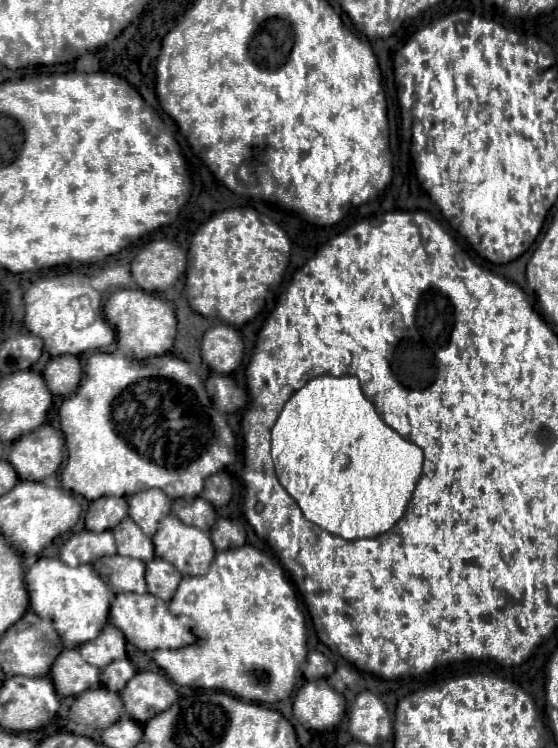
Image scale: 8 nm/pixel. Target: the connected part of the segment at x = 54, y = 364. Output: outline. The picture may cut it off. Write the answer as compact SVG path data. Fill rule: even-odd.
M55 356L43 370L47 388L55 396L65 396L75 392L81 382L81 362L77 356Z

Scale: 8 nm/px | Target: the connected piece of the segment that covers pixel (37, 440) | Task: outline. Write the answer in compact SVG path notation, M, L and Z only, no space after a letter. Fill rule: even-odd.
M49 424L15 440L9 452L9 464L21 480L45 480L57 472L63 462L63 436Z

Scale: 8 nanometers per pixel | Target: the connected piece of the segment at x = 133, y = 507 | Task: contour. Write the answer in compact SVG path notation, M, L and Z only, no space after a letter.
M159 488L143 490L127 498L129 502L129 516L141 526L147 536L153 536L159 528L161 518L171 512L173 500Z

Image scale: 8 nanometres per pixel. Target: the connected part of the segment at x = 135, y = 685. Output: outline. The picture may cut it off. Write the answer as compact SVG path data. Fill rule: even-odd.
M137 672L125 686L121 698L127 714L143 724L155 714L171 708L179 694L167 676L159 672Z

